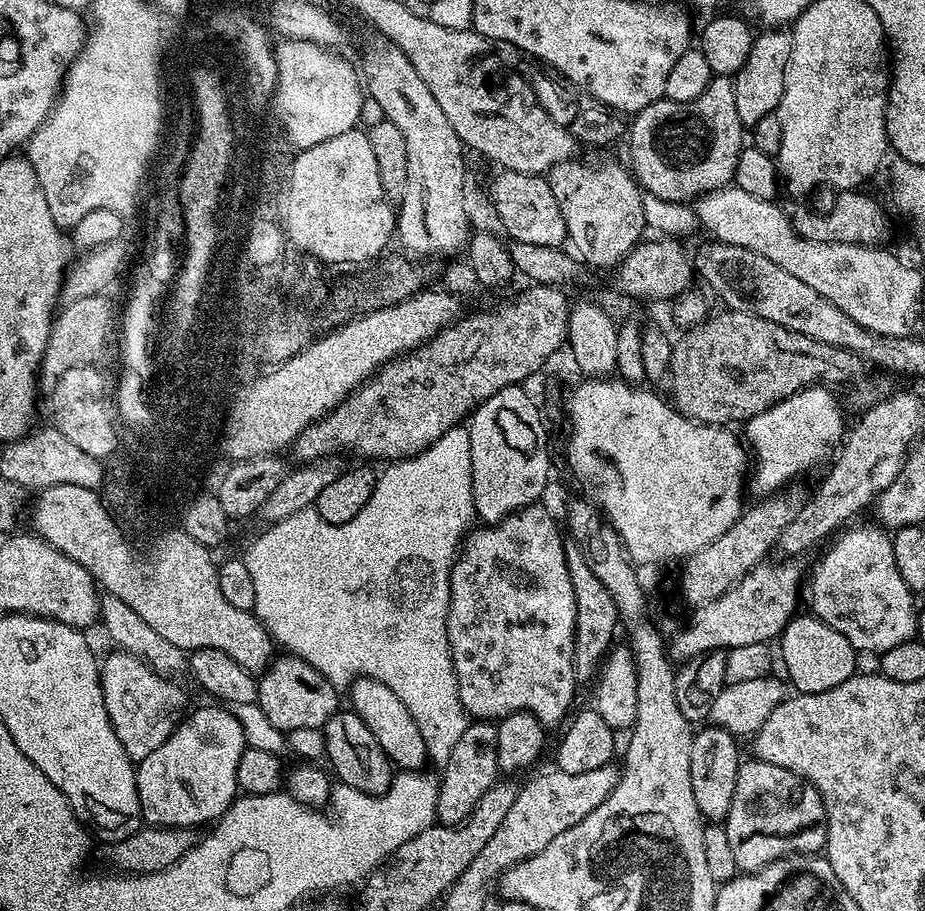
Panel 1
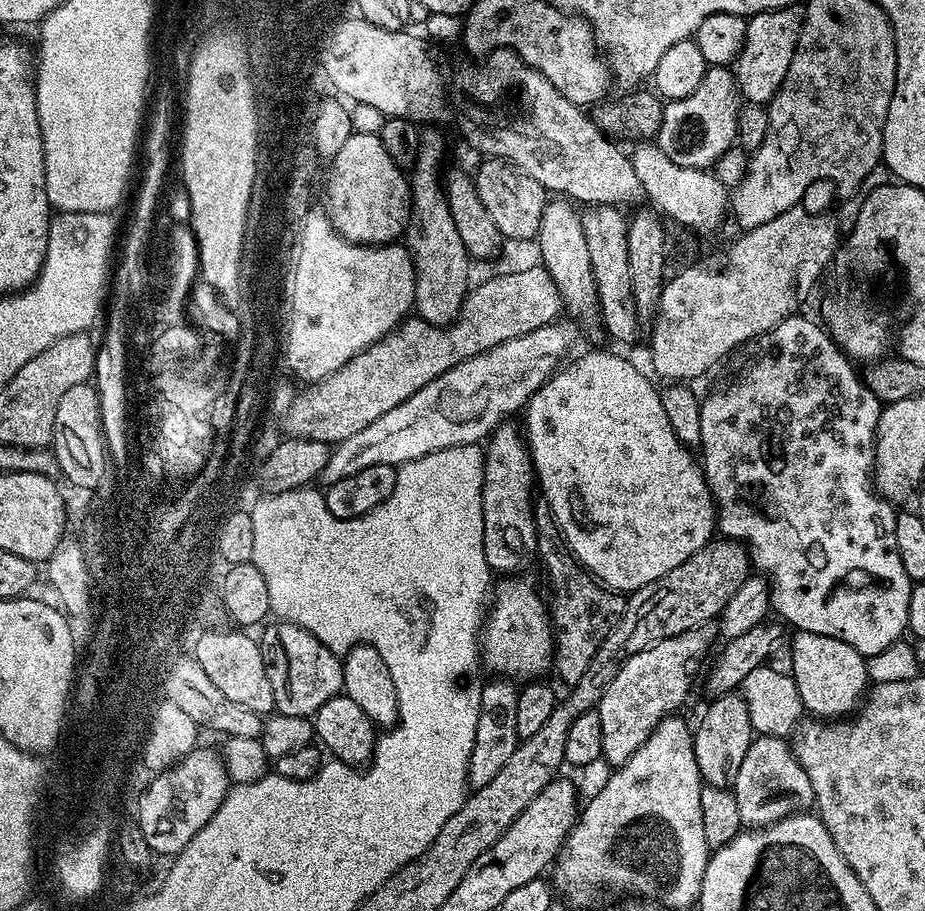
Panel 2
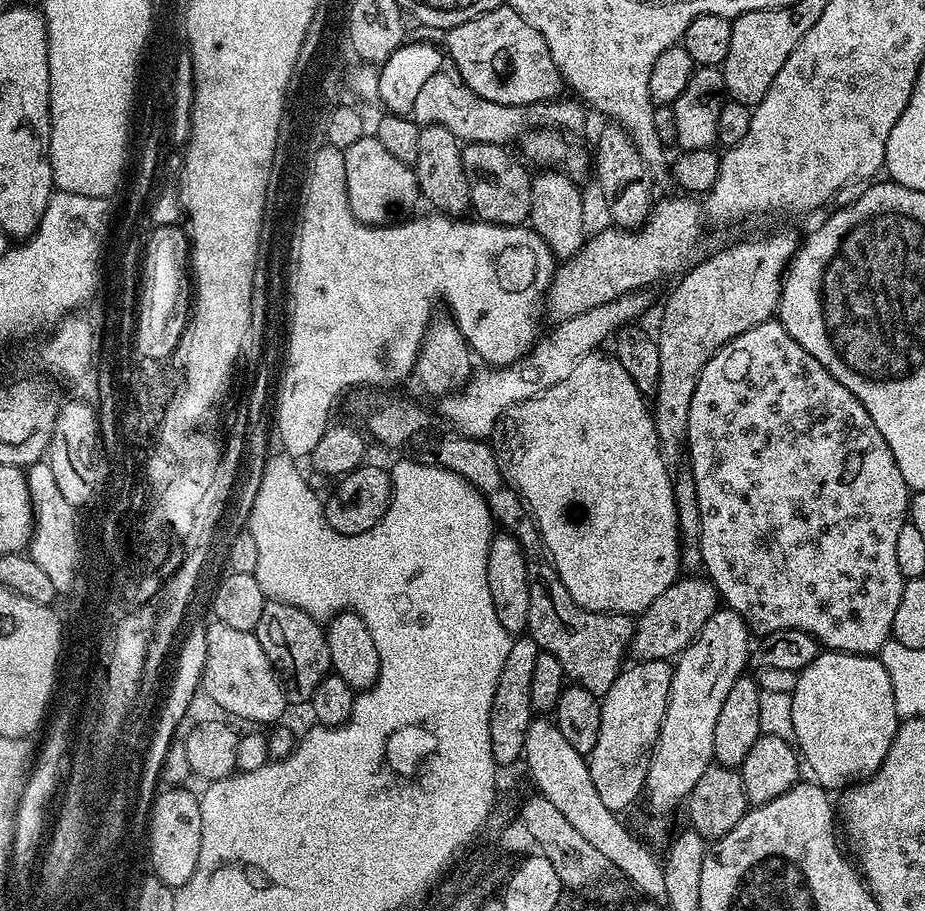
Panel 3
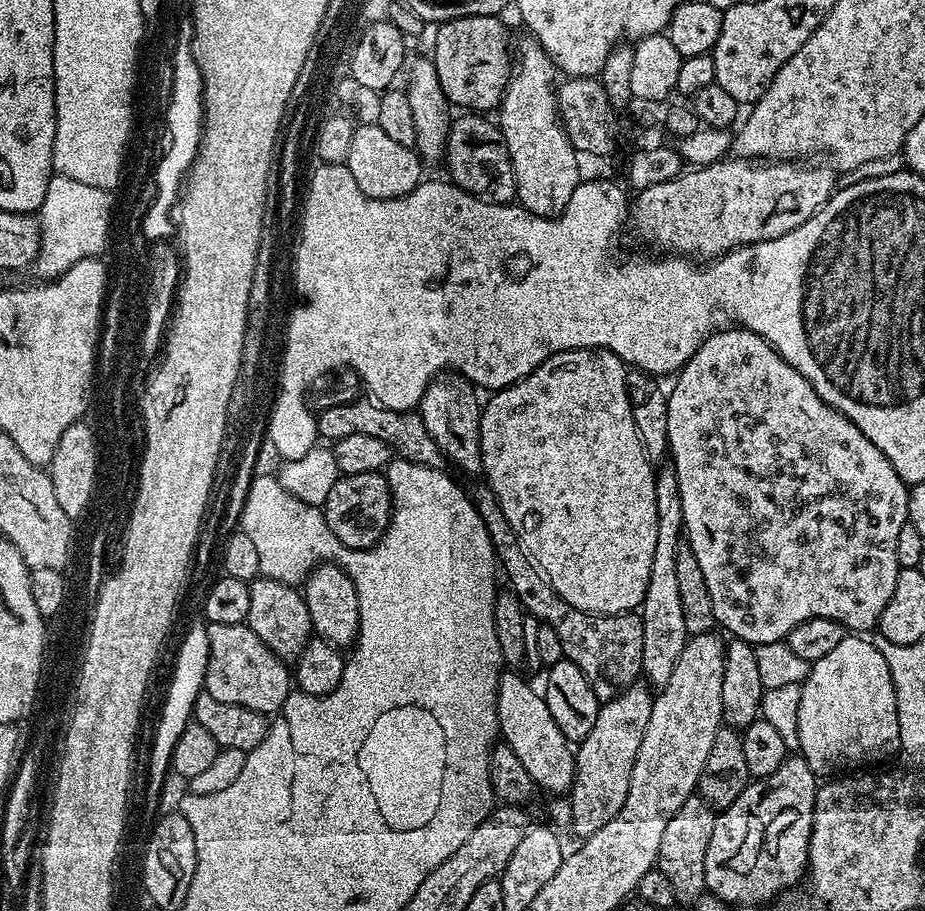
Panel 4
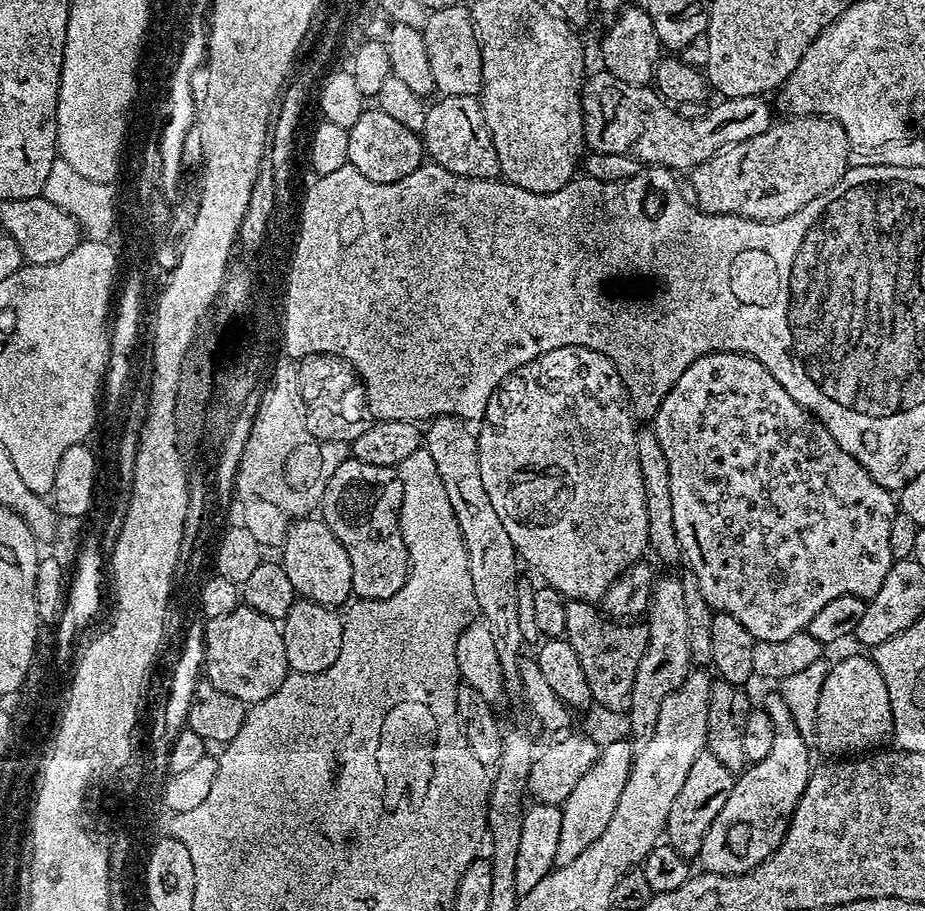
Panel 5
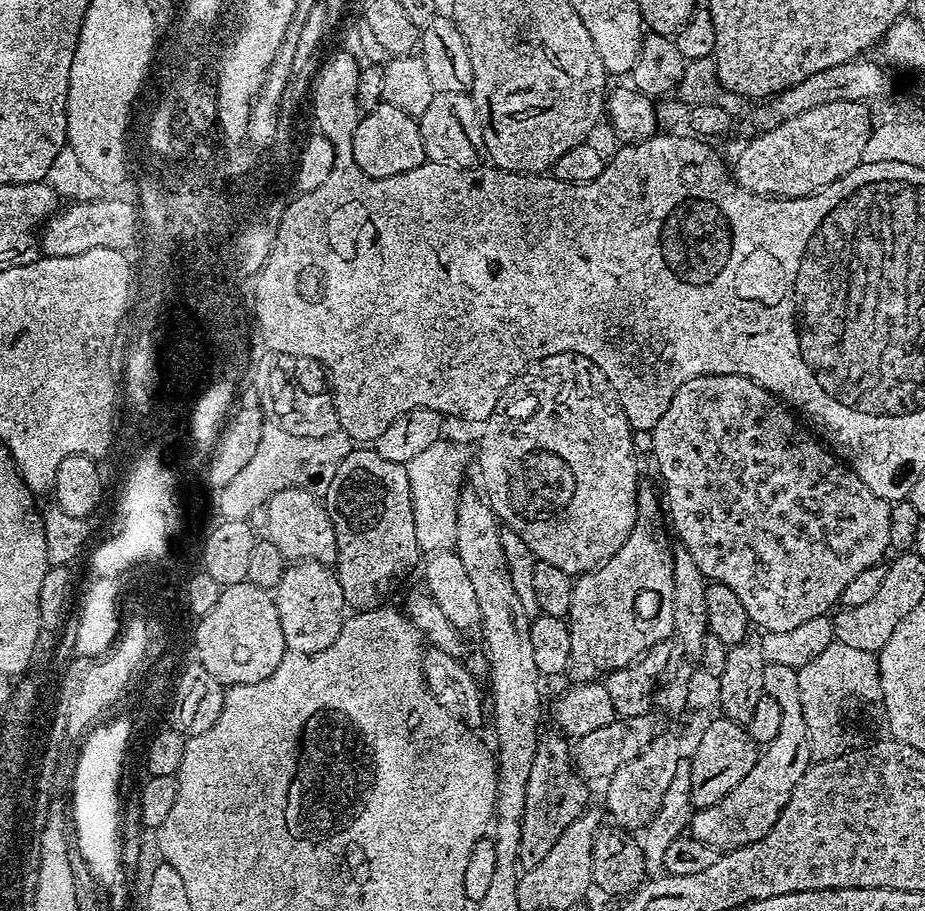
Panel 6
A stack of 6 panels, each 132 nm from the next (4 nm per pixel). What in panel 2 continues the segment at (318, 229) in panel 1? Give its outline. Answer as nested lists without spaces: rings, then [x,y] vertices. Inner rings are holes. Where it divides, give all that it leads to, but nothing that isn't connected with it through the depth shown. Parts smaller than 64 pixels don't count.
[[[353,132],[342,142],[336,152],[331,153],[332,165],[326,168],[326,179],[322,184],[323,212],[336,227],[336,233],[354,244],[379,246],[399,241],[408,227],[408,217],[412,211],[412,193],[410,180],[402,173],[401,165],[392,161],[386,146],[377,134]]]

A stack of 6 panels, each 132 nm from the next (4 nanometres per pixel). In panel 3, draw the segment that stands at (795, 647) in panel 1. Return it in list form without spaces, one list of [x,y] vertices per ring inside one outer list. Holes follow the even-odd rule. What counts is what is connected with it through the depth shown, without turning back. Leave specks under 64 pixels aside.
[[[835,650],[821,651],[800,669],[796,678],[796,688],[791,694],[795,743],[805,765],[809,764],[814,771],[821,772],[824,776],[875,773],[884,761],[898,727],[898,702],[894,698],[890,676],[886,674],[882,662],[875,655]]]

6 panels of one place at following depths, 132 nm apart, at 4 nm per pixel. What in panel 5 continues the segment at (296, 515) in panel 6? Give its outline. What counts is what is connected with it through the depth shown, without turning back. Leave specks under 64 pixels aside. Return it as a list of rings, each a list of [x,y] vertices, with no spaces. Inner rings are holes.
[[[297,519],[284,537],[282,551],[286,578],[290,578],[290,586],[294,586],[297,597],[335,609],[339,609],[340,604],[349,603],[354,570],[350,570],[350,558],[346,554],[346,549],[342,547],[342,542],[334,538],[330,526],[326,526],[323,519]]]

